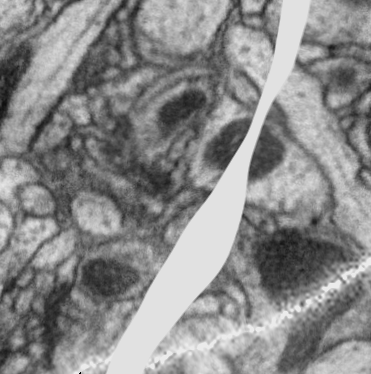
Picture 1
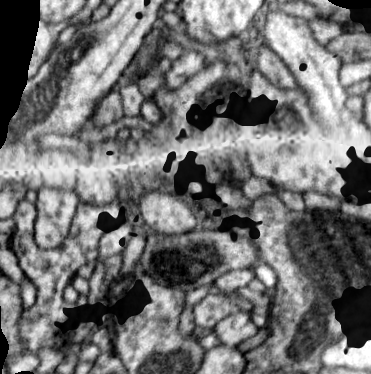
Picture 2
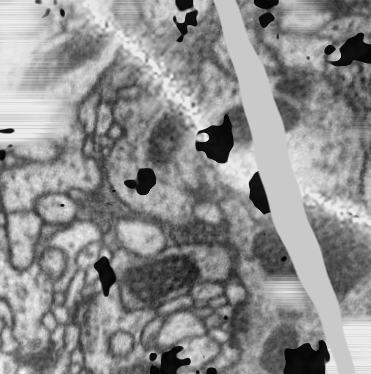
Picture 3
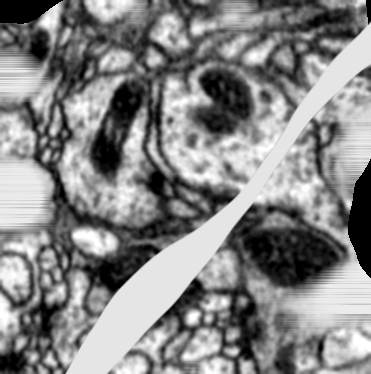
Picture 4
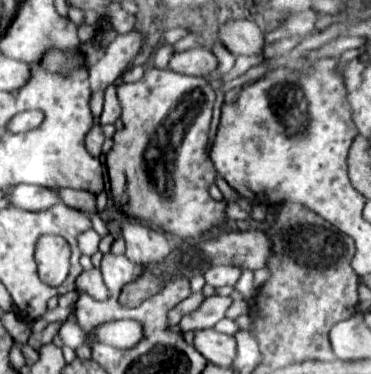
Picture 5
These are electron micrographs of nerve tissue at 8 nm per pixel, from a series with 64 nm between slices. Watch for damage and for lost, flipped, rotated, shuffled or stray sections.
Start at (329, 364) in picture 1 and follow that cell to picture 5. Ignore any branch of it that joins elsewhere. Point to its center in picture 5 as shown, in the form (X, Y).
(351, 340)

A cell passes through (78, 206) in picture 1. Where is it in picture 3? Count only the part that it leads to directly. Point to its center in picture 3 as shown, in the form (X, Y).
(142, 235)

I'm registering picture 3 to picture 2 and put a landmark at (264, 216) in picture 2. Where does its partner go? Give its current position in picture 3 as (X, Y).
(229, 228)

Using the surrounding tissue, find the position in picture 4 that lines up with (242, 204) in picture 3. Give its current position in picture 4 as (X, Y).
(203, 196)

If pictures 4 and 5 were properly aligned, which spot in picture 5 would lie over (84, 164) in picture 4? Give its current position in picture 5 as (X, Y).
(138, 157)

